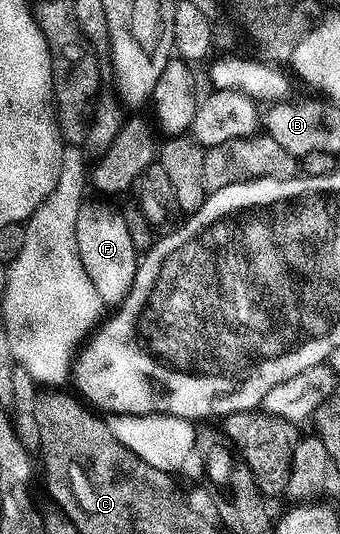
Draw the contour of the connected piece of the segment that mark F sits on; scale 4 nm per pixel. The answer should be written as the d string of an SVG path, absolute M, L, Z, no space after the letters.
M108 204L102 205L101 208L91 208L91 206L80 208L76 241L82 266L90 282L94 282L98 298L102 298L105 306L119 306L132 288L138 263L138 253L134 242L130 242L130 233L126 230L123 211L119 207L111 208Z

